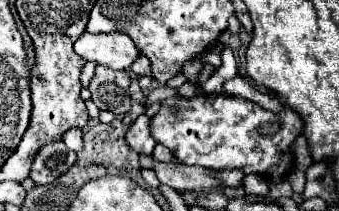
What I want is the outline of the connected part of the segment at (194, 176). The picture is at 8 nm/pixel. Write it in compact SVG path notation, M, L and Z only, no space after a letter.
M153 161L153 169L163 185L175 187L177 191L181 191L181 187L195 187L195 191L203 191L217 185L237 187L243 181L241 169L213 171L199 165L183 165L179 161L173 161L173 165L161 165L159 161Z

